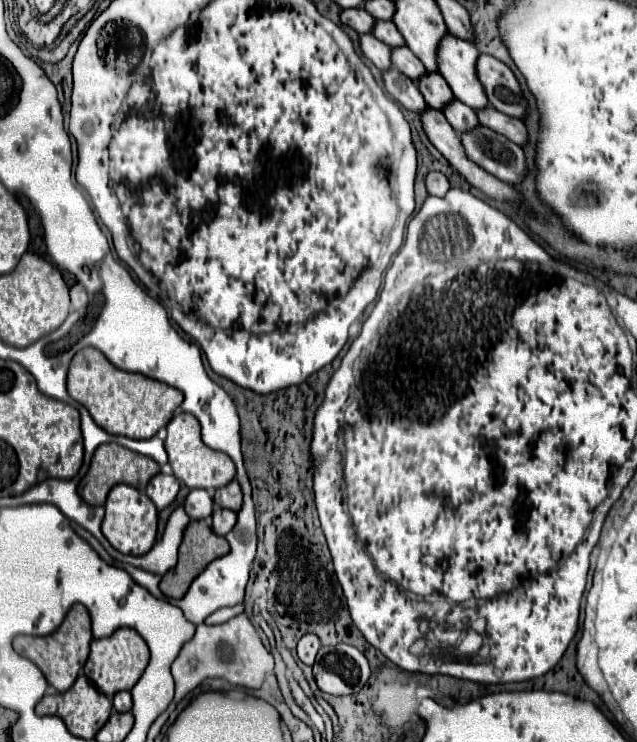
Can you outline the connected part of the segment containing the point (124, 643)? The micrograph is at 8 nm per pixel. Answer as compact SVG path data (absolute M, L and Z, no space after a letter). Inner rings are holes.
M120 628L108 638L92 640L90 656L88 656L88 662L84 664L84 672L86 672L86 678L100 692L104 692L108 698L112 698L116 692L130 690L138 682L144 668L148 666L148 660L150 660L150 652L148 652L144 638L132 628Z

